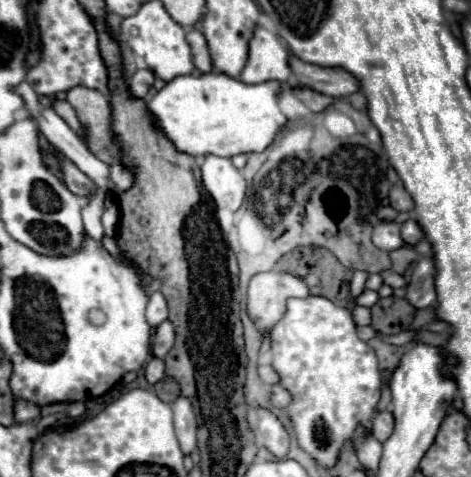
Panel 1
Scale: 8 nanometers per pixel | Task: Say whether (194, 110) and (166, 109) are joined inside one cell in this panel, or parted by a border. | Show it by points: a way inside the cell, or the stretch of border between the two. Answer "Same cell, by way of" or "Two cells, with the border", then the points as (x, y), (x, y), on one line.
Same cell, by way of (180, 111)

